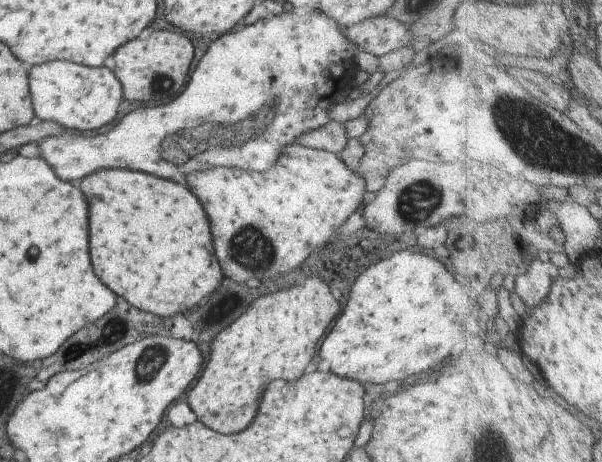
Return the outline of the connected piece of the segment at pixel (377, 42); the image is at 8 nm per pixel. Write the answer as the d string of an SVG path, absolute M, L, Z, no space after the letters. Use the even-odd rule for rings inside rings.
M376 16L362 20L358 24L342 28L344 38L348 38L362 52L380 57L404 46L412 44L406 34L408 24L400 24L398 20L388 16Z

